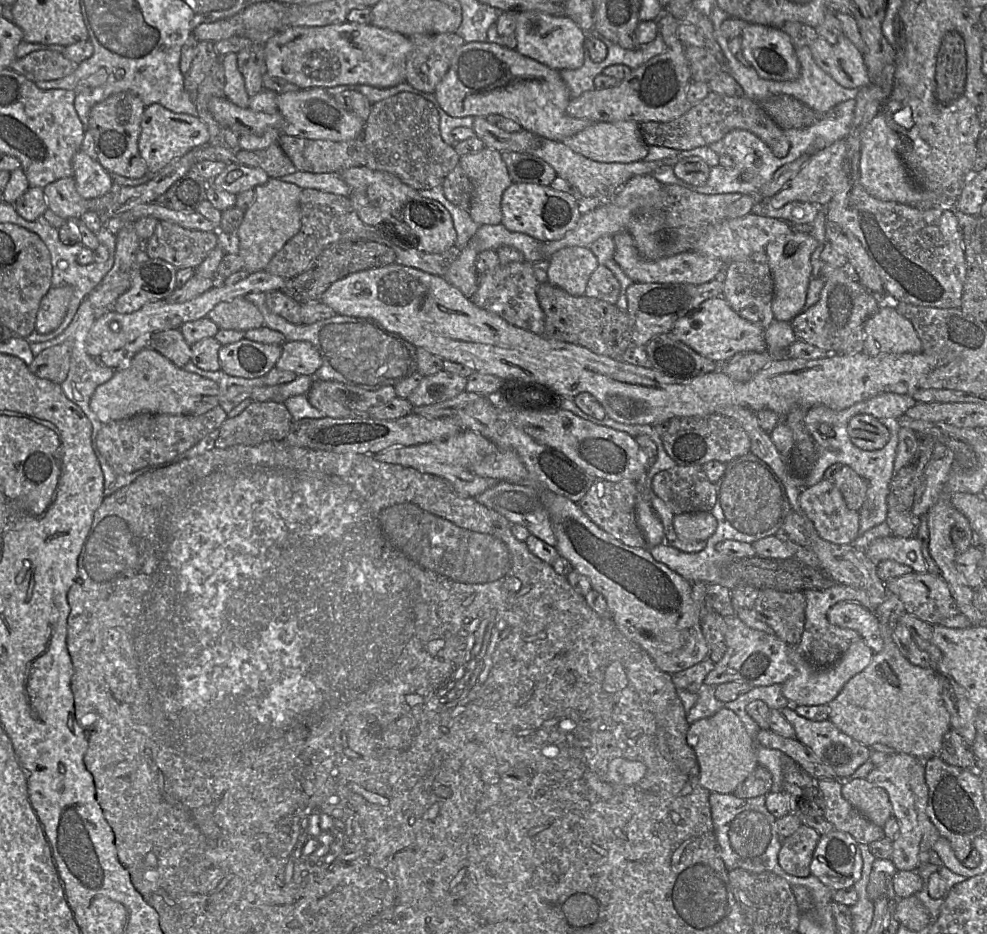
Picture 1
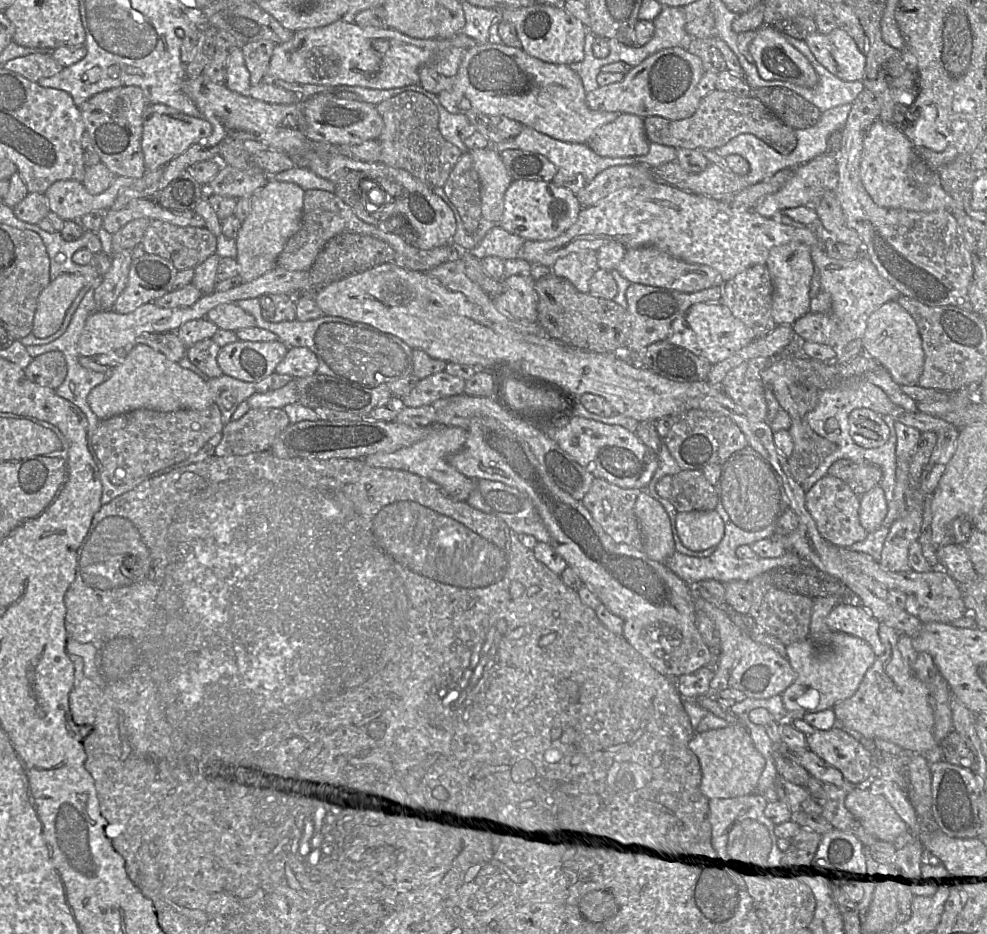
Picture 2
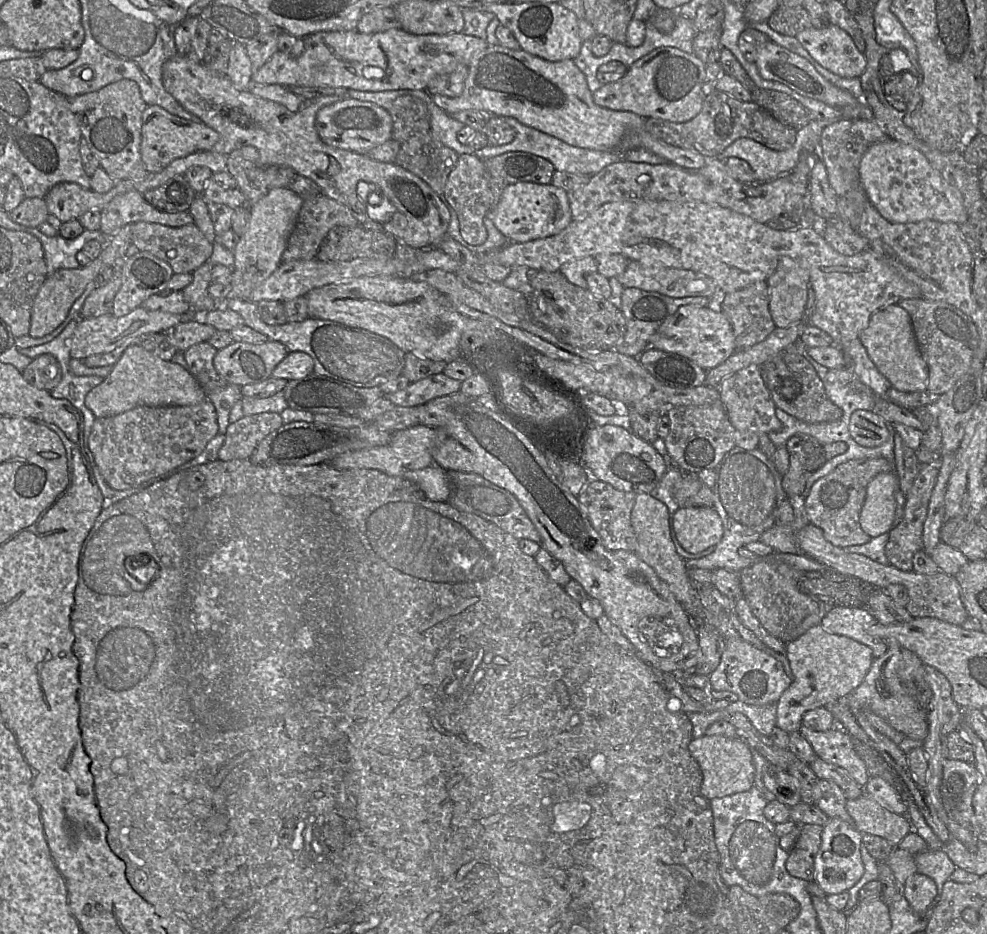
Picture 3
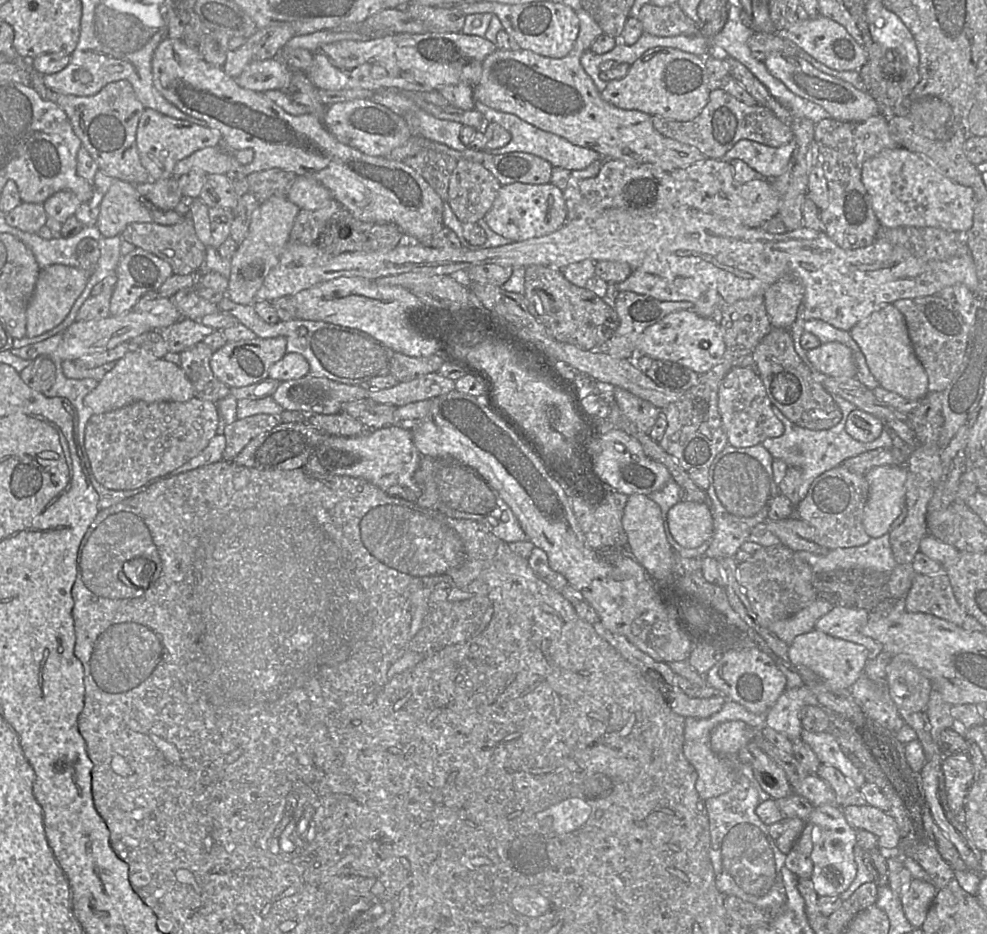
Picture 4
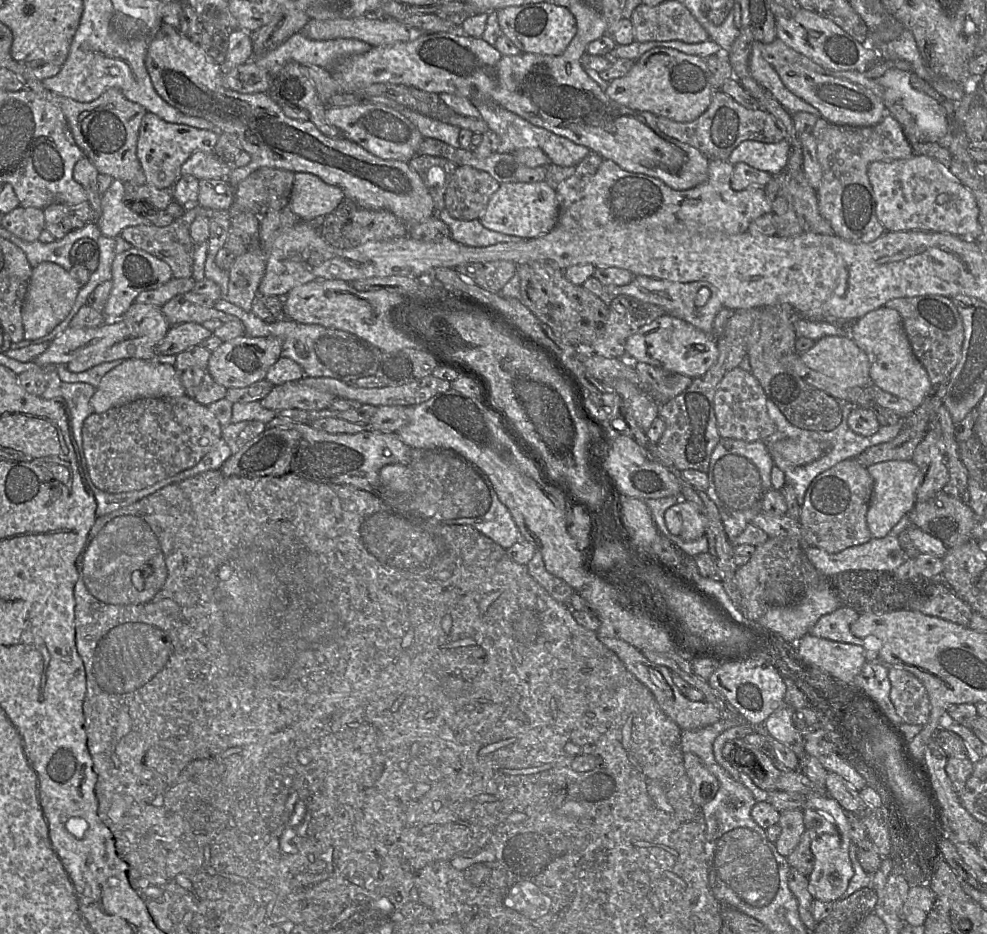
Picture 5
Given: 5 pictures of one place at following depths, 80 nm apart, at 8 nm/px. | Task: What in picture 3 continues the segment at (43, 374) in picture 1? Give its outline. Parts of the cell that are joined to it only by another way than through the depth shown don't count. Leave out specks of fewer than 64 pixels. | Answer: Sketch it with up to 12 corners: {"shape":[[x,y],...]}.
{"shape":[[51,354],[36,357],[21,373],[30,385],[47,391],[62,379]]}

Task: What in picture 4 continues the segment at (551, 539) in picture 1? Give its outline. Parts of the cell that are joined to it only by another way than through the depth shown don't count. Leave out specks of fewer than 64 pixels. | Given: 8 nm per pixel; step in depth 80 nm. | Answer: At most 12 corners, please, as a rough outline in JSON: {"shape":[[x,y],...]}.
{"shape":[[450,454],[435,465],[437,511],[508,544],[529,541],[498,491]]}

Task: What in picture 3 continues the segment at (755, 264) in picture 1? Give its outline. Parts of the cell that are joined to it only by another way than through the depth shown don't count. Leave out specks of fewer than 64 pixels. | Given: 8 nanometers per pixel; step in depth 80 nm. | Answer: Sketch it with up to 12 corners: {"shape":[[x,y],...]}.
{"shape":[[767,281],[719,294],[736,351],[775,328]]}

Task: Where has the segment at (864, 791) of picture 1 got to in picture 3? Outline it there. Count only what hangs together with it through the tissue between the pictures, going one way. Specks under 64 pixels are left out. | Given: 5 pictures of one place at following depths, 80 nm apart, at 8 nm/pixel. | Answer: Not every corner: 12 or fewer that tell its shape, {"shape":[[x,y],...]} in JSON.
{"shape":[[865,793],[847,800],[857,831],[897,846],[912,831],[893,813]]}

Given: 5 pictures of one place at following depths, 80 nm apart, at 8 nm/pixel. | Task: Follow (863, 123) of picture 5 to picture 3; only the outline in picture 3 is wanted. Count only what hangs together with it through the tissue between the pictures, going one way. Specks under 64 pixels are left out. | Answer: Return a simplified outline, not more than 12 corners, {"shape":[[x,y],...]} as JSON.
{"shape":[[771,40],[758,48],[763,79],[832,107],[863,102],[808,60]]}

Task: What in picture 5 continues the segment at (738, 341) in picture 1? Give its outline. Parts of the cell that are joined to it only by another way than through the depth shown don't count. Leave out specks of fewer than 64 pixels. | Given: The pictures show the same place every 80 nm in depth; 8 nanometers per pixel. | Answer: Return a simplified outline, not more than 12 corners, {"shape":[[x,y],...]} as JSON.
{"shape":[[664,314],[625,343],[644,362],[691,378],[718,360],[717,339]]}

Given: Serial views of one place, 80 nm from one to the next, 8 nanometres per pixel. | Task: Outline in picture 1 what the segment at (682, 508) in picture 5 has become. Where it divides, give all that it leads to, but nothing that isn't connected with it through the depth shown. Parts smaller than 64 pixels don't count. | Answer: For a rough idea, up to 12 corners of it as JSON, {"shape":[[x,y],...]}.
{"shape":[[711,512],[675,515],[682,540],[707,541],[718,520]]}

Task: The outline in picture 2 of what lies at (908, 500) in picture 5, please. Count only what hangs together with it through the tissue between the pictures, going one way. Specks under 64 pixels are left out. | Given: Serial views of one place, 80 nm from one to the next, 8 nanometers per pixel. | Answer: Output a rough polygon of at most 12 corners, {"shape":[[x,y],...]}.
{"shape":[[880,485],[860,497],[860,523],[882,526],[887,501]]}

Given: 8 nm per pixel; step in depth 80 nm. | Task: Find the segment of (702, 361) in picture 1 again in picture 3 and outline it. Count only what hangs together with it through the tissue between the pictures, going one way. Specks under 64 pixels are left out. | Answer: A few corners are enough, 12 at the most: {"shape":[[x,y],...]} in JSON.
{"shape":[[650,348],[635,358],[663,385],[705,383],[707,370],[678,353]]}

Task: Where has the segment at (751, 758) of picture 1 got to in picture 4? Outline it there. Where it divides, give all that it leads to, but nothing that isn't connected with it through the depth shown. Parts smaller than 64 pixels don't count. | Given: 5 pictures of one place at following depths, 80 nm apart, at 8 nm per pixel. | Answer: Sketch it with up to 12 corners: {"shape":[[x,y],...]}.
{"shape":[[684,742],[697,772],[702,800],[732,789],[737,758],[722,758],[710,744]]}

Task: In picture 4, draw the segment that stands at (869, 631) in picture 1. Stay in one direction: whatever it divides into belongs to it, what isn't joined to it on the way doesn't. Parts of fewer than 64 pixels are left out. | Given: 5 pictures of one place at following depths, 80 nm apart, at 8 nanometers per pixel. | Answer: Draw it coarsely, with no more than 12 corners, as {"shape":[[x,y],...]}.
{"shape":[[834,606],[815,628],[864,646],[870,660],[883,645],[861,633],[867,610]]}

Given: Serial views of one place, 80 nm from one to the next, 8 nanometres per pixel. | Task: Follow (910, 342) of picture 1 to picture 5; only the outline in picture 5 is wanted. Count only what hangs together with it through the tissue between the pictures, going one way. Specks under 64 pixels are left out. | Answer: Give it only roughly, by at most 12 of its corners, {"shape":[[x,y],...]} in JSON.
{"shape":[[899,312],[851,323],[872,383],[918,408],[932,384]]}

